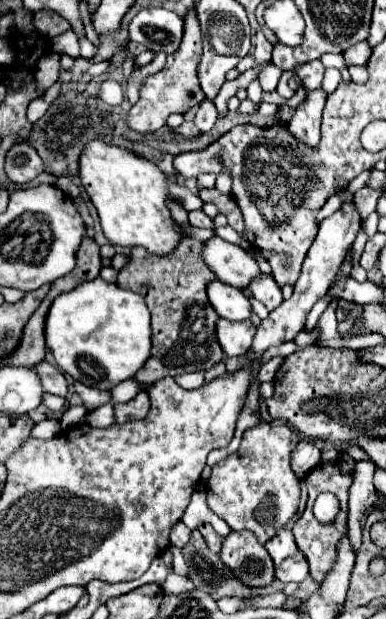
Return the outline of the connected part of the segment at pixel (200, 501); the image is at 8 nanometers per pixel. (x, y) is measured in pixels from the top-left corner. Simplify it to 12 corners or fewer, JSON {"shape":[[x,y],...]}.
{"shape":[[197,489],[181,521],[189,525],[209,523],[221,537],[231,533],[225,521],[219,521],[207,509],[203,489]]}

